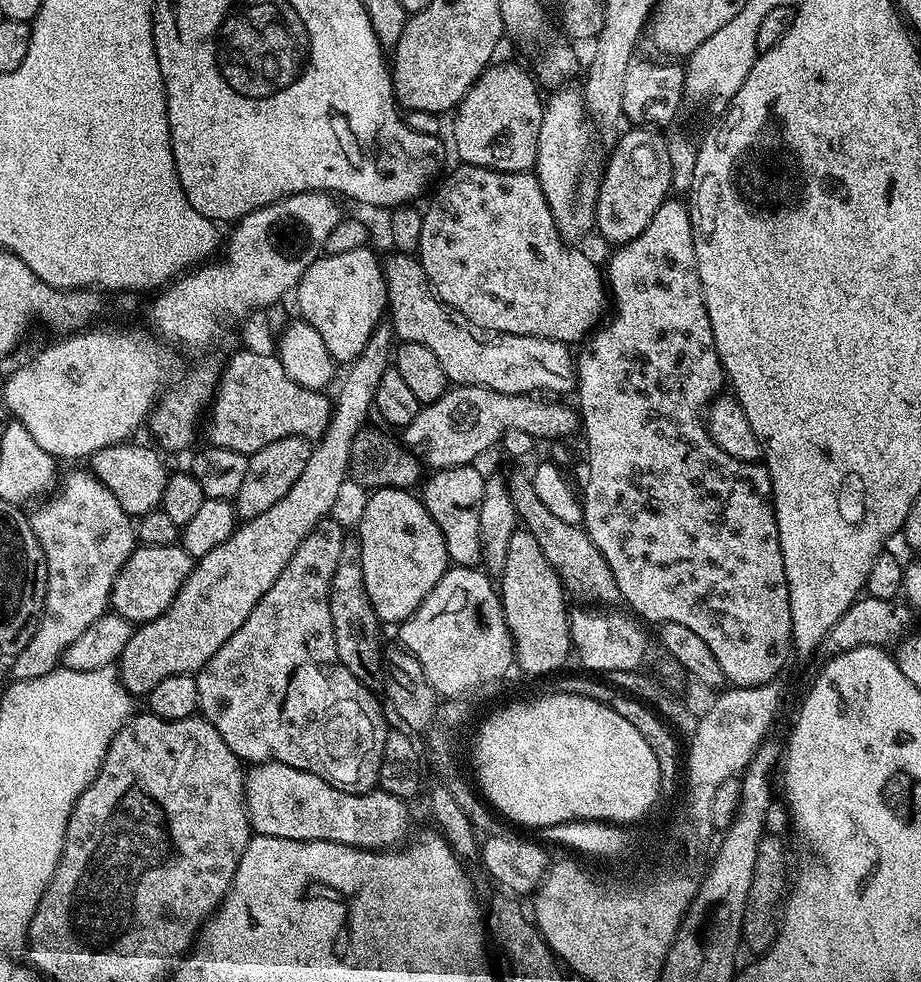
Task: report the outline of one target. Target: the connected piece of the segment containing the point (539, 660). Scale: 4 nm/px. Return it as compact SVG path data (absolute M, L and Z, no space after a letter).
M522 526L517 527L510 538L510 546L506 549L506 566L498 573L498 591L504 621L512 635L514 660L518 668L520 666L528 676L559 673L568 655L571 657L574 652L569 597L560 574L554 570L554 566L550 566L550 562L546 562L542 546L538 546L534 534Z

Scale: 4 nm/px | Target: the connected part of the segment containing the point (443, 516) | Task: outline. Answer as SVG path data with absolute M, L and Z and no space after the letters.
M464 464L460 468L441 468L431 473L432 477L423 485L422 499L430 518L442 530L442 538L446 542L448 559L453 565L461 568L475 568L482 561L482 534L478 534L478 510L482 502L482 490L484 489L485 473L480 473L476 466Z

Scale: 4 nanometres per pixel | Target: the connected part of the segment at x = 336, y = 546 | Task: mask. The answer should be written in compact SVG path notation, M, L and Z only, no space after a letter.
M325 518L301 542L298 550L294 550L286 570L282 570L282 574L278 574L278 582L274 582L274 586L270 586L270 590L266 590L266 594L262 594L258 606L254 606L254 610L250 610L250 618L246 618L246 622L242 622L242 626L238 626L238 630L234 630L234 634L230 634L230 638L226 638L226 642L222 642L218 654L214 654L214 658L210 658L210 662L206 662L206 666L195 673L198 702L200 703L198 712L210 722L210 726L214 726L214 730L218 730L218 734L222 734L222 740L226 742L226 746L230 746L230 750L234 750L234 754L241 762L247 762L249 765L265 764L271 760L282 762L286 766L294 766L298 770L318 774L318 778L330 782L330 786L338 786L338 790L371 792L378 784L382 746L386 742L386 734L390 728L389 725L384 725L384 712L380 709L379 702L376 701L375 695L377 693L360 682L339 661L338 650L335 649L328 591L331 586L331 578L334 577L335 563L338 562L345 541L346 529L336 520Z

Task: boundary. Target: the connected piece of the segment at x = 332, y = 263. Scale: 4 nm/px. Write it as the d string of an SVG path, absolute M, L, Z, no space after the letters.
M365 246L347 254L322 254L302 274L294 289L296 304L300 307L299 319L318 330L322 342L326 342L326 350L330 350L336 362L358 358L370 334L381 323L383 316L380 315L386 312L388 285L384 282L382 260L370 249Z

